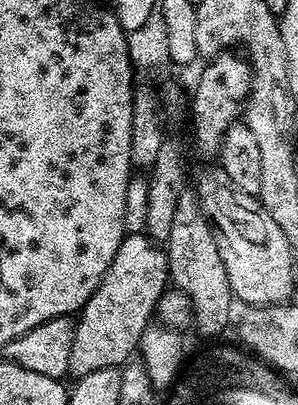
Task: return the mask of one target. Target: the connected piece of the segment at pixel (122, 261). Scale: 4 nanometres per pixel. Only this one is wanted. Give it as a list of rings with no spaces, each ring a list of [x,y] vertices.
[[[144,232],[125,235],[100,285],[78,313],[74,346],[70,346],[69,373],[79,378],[107,367],[120,368],[140,347],[142,330],[153,319],[158,298],[169,287],[167,251]]]

